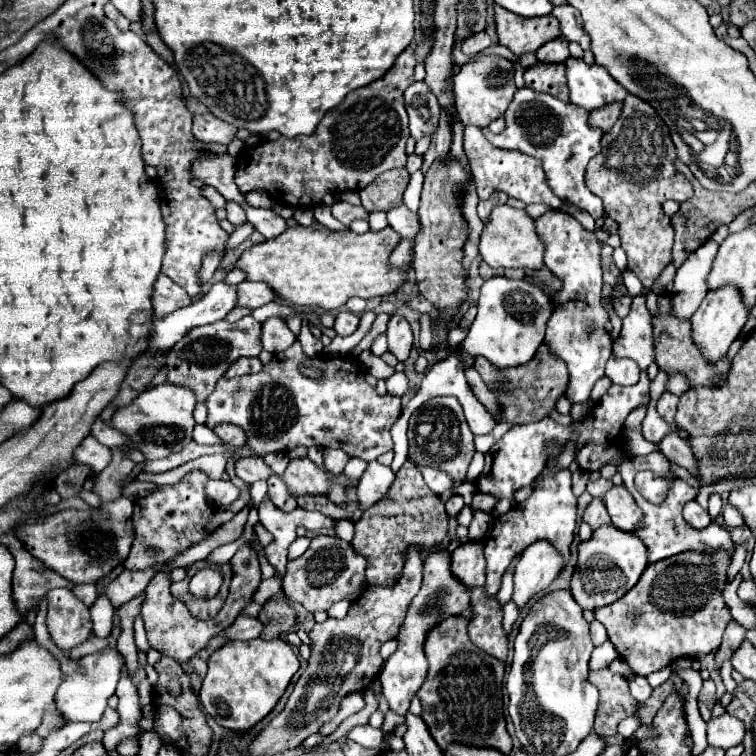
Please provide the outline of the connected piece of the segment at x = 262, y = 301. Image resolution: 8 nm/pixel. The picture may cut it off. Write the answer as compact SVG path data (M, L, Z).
M242 281L238 285L238 299L236 299L236 307L248 307L248 309L256 309L262 307L270 301L276 299L276 293L266 285L266 283L250 283L250 281Z

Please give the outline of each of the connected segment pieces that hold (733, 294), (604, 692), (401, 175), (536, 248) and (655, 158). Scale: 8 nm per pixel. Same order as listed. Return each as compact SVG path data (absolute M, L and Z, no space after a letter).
M728 285L728 287L718 287L716 291L708 291L702 305L692 315L692 337L708 363L714 363L726 355L732 341L740 335L742 327L746 325L748 315L750 313L744 307L744 299L740 299L740 291L736 291L736 287Z
M604 667L600 671L590 671L588 679L600 691L600 703L598 703L594 731L602 737L612 737L612 735L616 735L618 723L626 715L636 713L638 701L630 695L628 679L624 675L612 673L610 667Z
M390 169L382 175L378 175L370 185L366 185L360 191L362 205L368 211L388 211L392 205L402 203L402 193L408 185L408 171L402 169Z
M496 205L492 209L490 221L484 223L484 231L480 235L480 257L482 261L486 261L490 267L498 269L498 267L528 267L528 269L540 269L544 259L544 247L542 241L536 235L534 229L534 219L528 217L522 209L512 209L508 205Z
M628 95L624 99L622 113L614 127L602 135L602 151L590 159L586 171L586 185L588 189L604 201L606 215L618 223L618 235L622 239L622 249L628 255L628 269L644 283L646 289L652 287L654 279L662 273L662 269L672 261L672 241L674 241L674 227L670 217L664 215L662 203L666 199L674 201L688 201L692 197L692 183L674 167L676 147L670 139L670 131L662 117L636 95Z

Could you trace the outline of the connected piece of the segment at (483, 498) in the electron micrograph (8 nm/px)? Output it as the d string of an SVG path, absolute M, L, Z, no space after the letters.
M476 493L474 495L474 499L472 499L472 503L470 503L470 509L472 511L484 511L484 513L490 513L492 511L492 507L496 505L496 501L498 499L494 499L492 495L482 495L482 493Z

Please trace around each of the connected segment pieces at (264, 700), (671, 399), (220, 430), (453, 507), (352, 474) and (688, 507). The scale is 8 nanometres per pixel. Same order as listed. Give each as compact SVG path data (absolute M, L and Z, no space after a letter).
M280 637L270 641L228 641L208 659L208 675L202 681L200 701L206 713L212 715L220 727L248 731L274 709L298 667L298 655L292 645Z
M664 391L662 393L662 397L658 399L658 405L656 405L656 411L668 421L668 423L672 423L672 425L676 425L674 423L674 413L676 413L676 405L678 405L678 397L676 395L672 395L670 391Z
M228 423L218 425L218 427L214 429L214 433L216 433L222 441L226 441L226 443L230 443L230 445L244 445L244 443L246 443L244 431L242 431L240 427L236 427L236 425L228 425Z
M452 493L452 497L446 501L446 513L448 515L452 515L452 517L456 517L458 513L460 513L460 509L464 507L464 501L462 501L462 497L458 495L458 493Z
M350 459L348 463L346 463L346 467L344 467L344 475L348 477L348 479L352 479L352 481L358 481L360 479L360 475L364 473L364 469L366 469L366 461L364 459Z
M688 501L686 505L684 505L684 519L692 525L692 527L696 527L696 529L704 529L704 527L708 527L710 525L710 515L708 515L708 511L706 509L702 509L696 501Z

